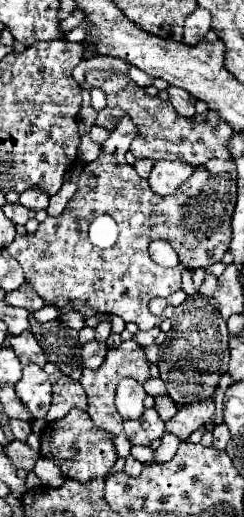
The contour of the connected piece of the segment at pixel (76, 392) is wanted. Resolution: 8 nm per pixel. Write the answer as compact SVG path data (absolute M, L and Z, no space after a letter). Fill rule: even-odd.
M47 363L43 369L49 375L49 381L53 385L53 403L47 413L49 423L63 419L71 409L87 411L87 395L79 381L73 381L69 375L53 367L53 363Z

